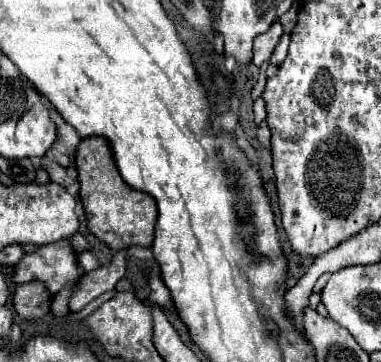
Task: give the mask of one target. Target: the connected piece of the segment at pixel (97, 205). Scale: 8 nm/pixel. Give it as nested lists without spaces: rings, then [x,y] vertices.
[[[91,136],[77,146],[77,176],[81,184],[81,202],[87,214],[89,230],[113,250],[131,246],[151,246],[155,238],[157,206],[155,198],[131,188],[119,174],[109,140],[103,136]]]

